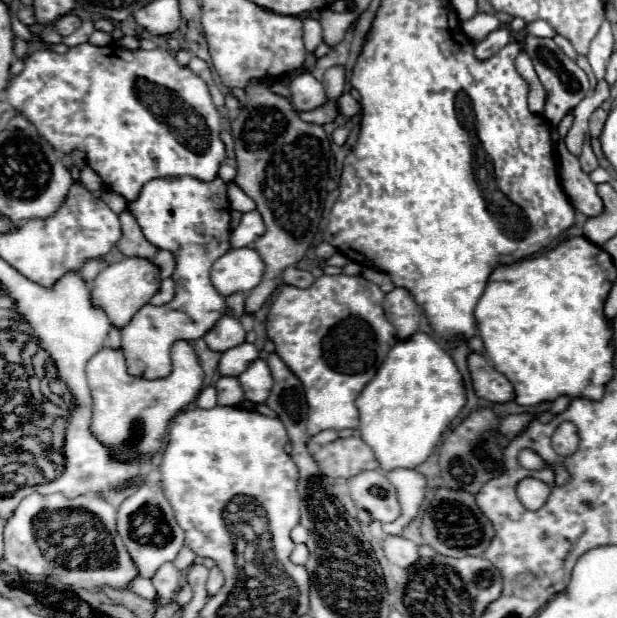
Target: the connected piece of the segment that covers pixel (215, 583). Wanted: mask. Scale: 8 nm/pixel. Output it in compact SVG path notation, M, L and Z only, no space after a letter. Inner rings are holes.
M214 566L214 568L210 570L210 578L208 578L208 584L206 584L208 594L210 594L210 596L214 596L214 594L222 588L222 584L224 584L224 576L222 576L222 572Z

